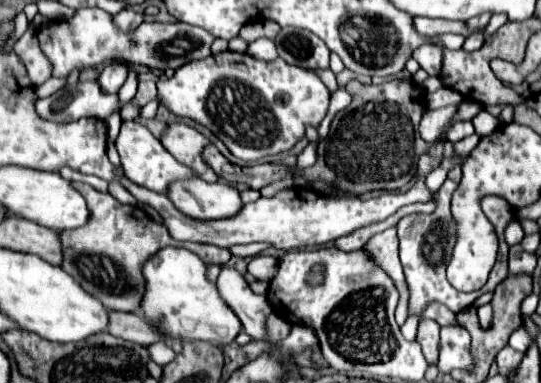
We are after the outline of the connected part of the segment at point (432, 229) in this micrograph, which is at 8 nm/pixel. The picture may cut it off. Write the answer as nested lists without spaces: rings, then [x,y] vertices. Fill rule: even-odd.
[[[445,180],[445,184],[439,188],[439,192],[435,192],[437,198],[437,210],[433,214],[409,214],[399,222],[399,256],[401,256],[401,264],[405,270],[405,278],[407,278],[407,286],[409,286],[409,316],[417,316],[421,318],[425,308],[431,302],[441,302],[445,304],[451,312],[459,312],[469,308],[475,298],[479,298],[483,292],[493,292],[497,284],[501,284],[507,278],[507,252],[509,246],[507,242],[499,242],[499,254],[497,254],[497,262],[489,274],[487,284],[477,290],[477,292],[469,292],[463,294],[459,290],[455,290],[447,278],[445,278],[445,254],[451,254],[453,244],[455,244],[455,224],[451,218],[451,196],[457,190],[457,182],[453,180]]]

